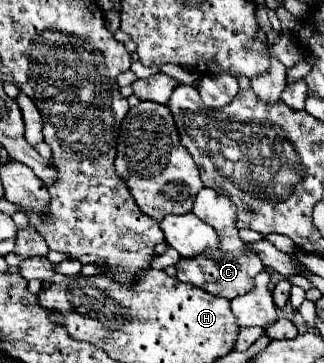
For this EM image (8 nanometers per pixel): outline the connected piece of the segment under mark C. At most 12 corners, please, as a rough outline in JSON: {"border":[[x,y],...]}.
{"border":[[204,187],[192,213],[220,239],[182,257],[176,279],[228,301],[264,269],[238,237],[234,203]]}

